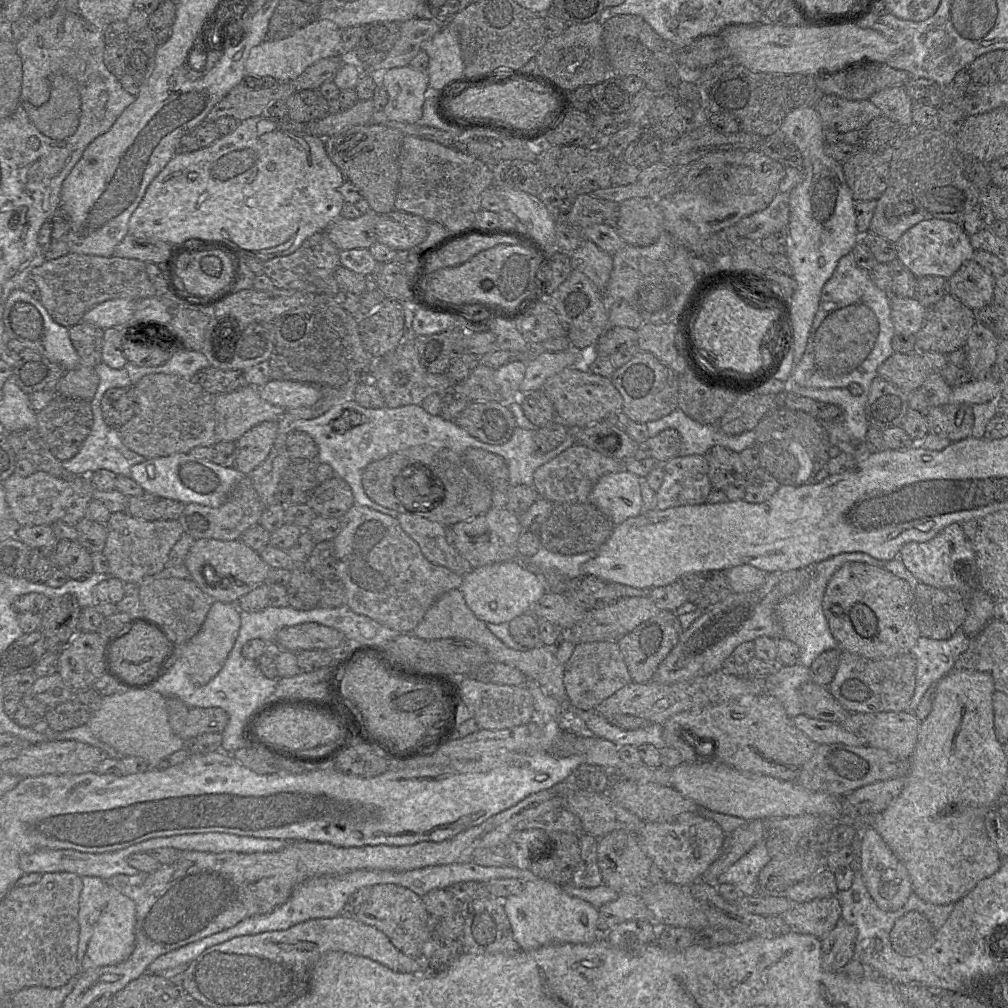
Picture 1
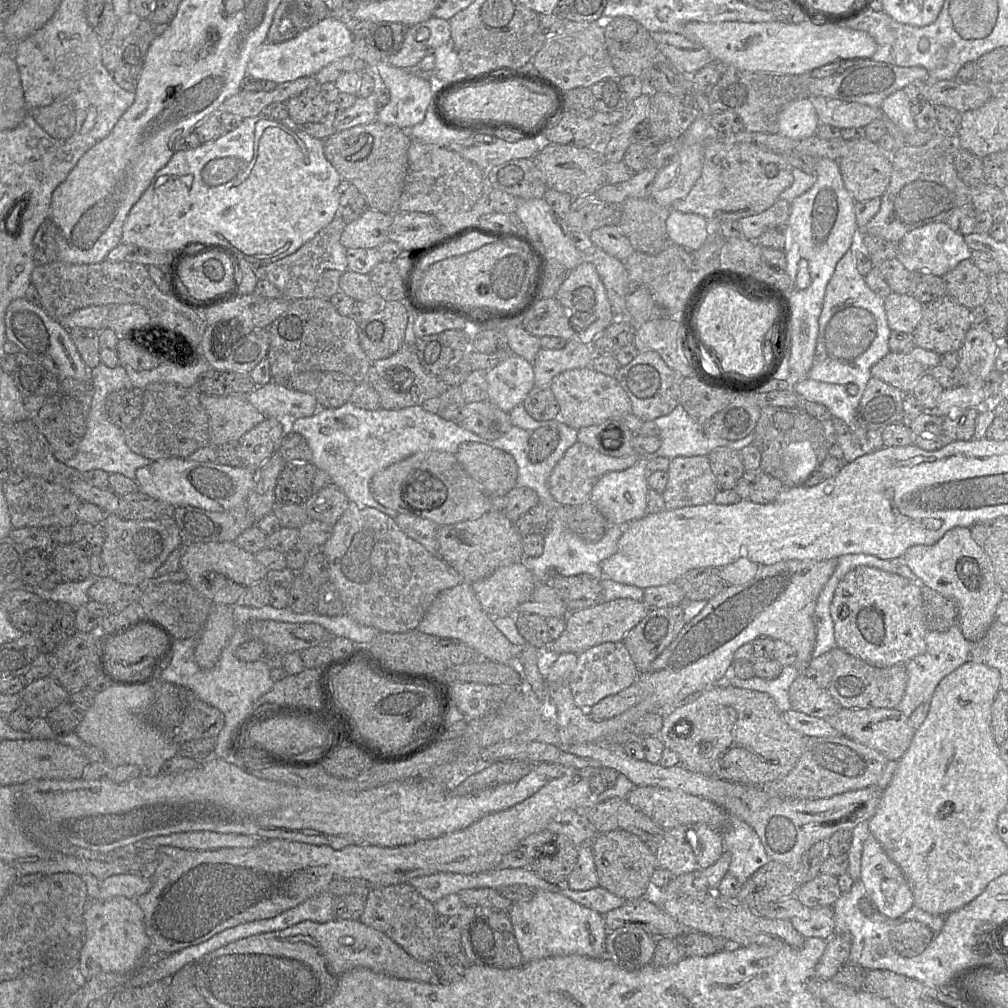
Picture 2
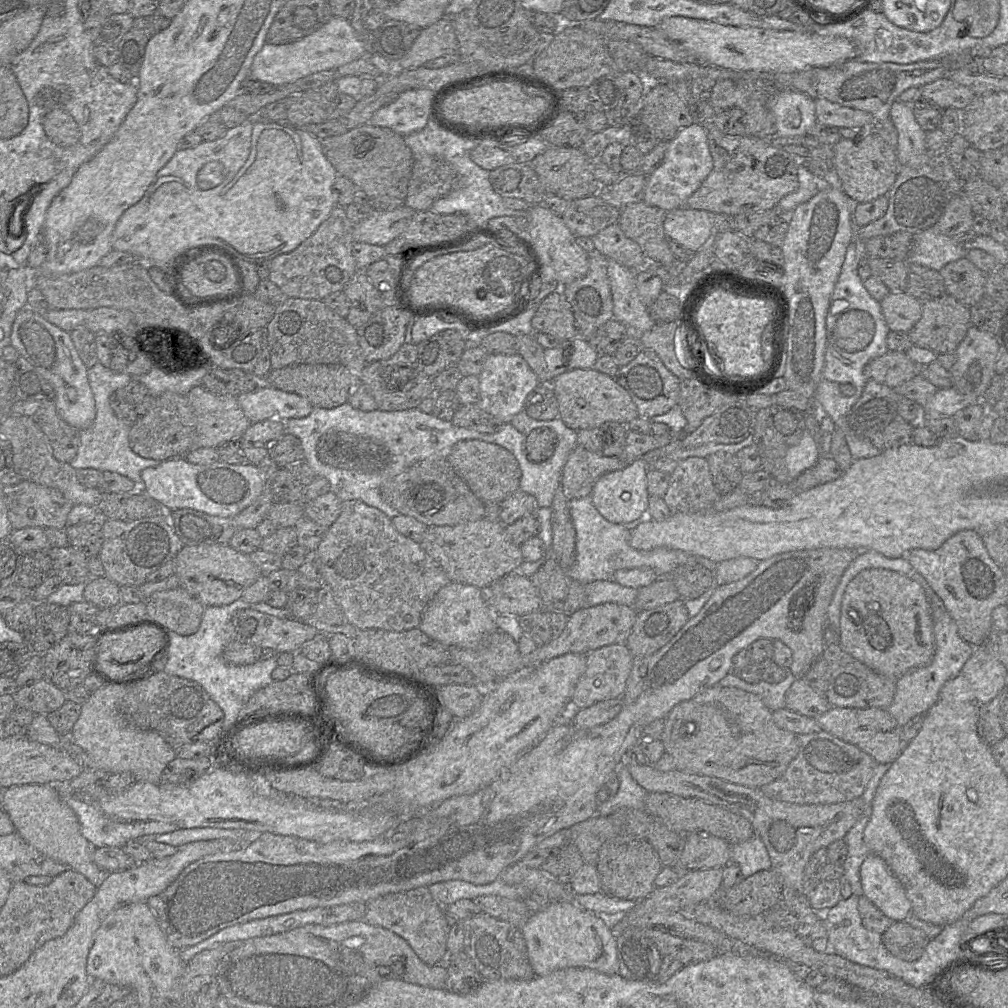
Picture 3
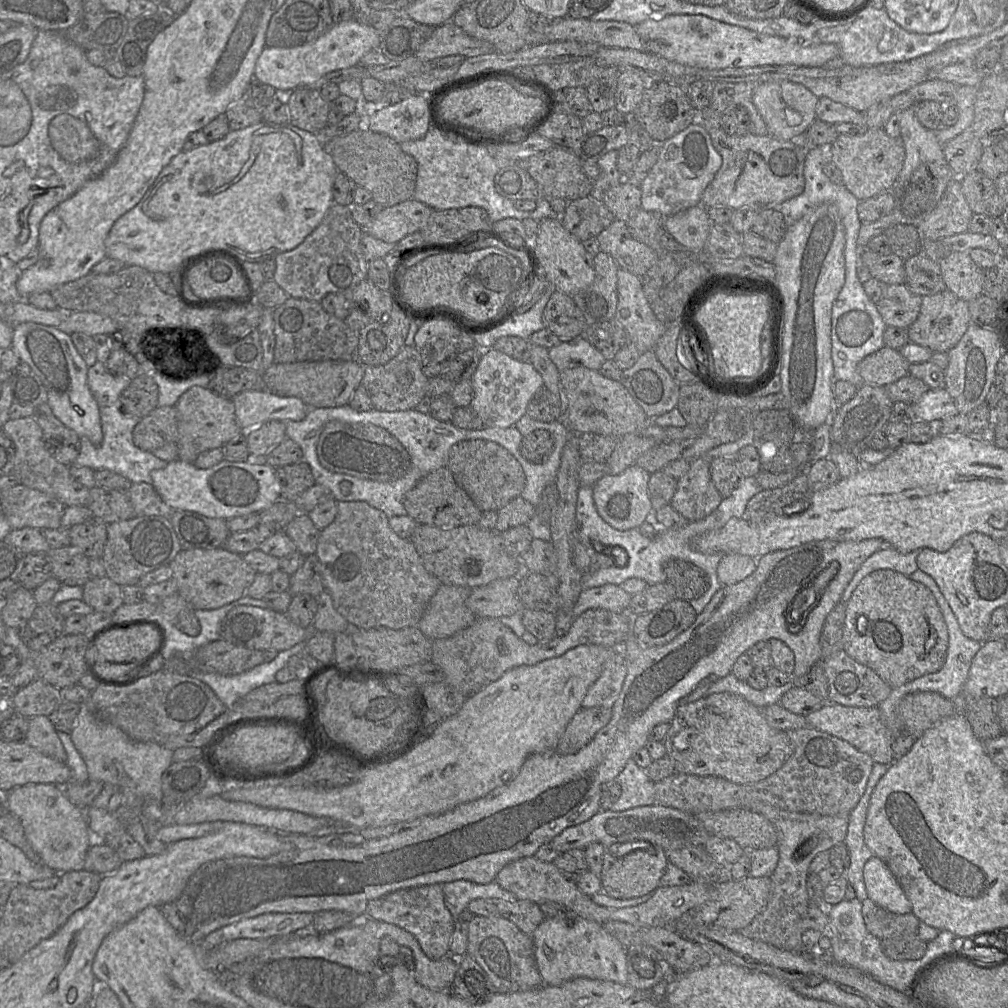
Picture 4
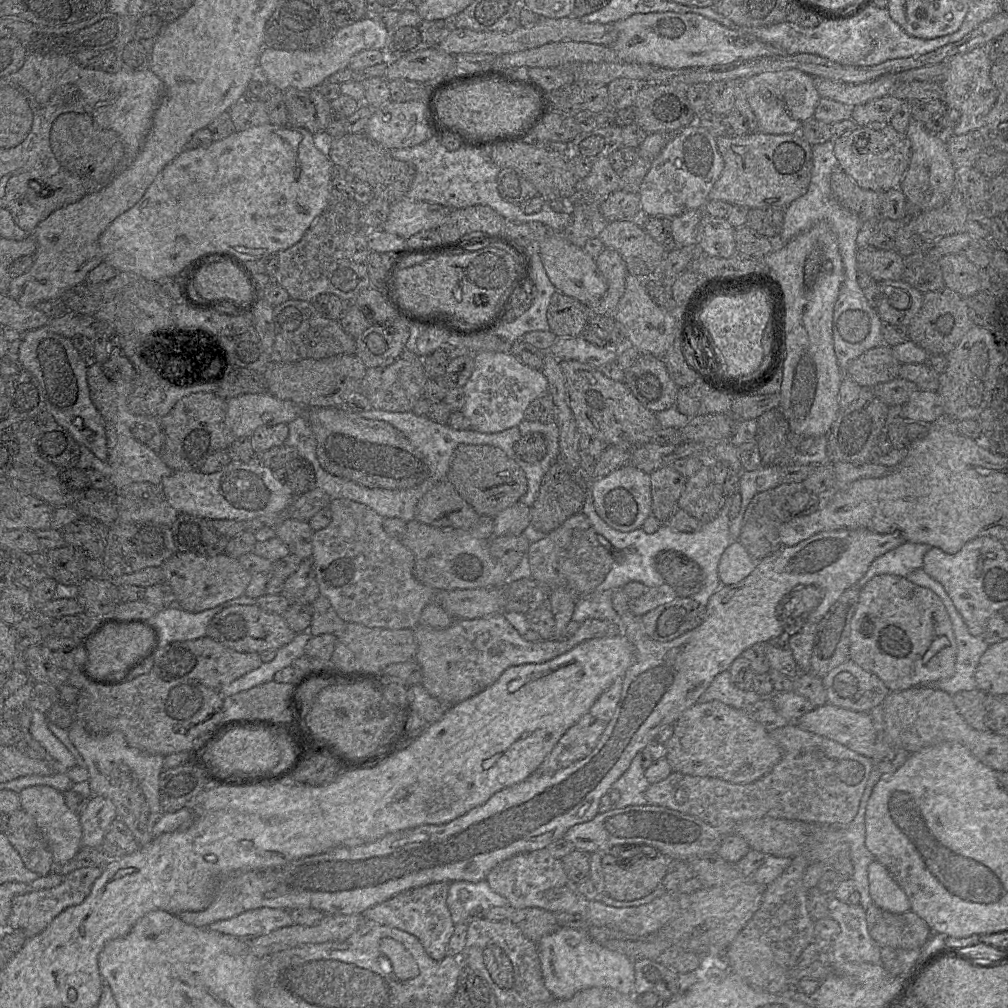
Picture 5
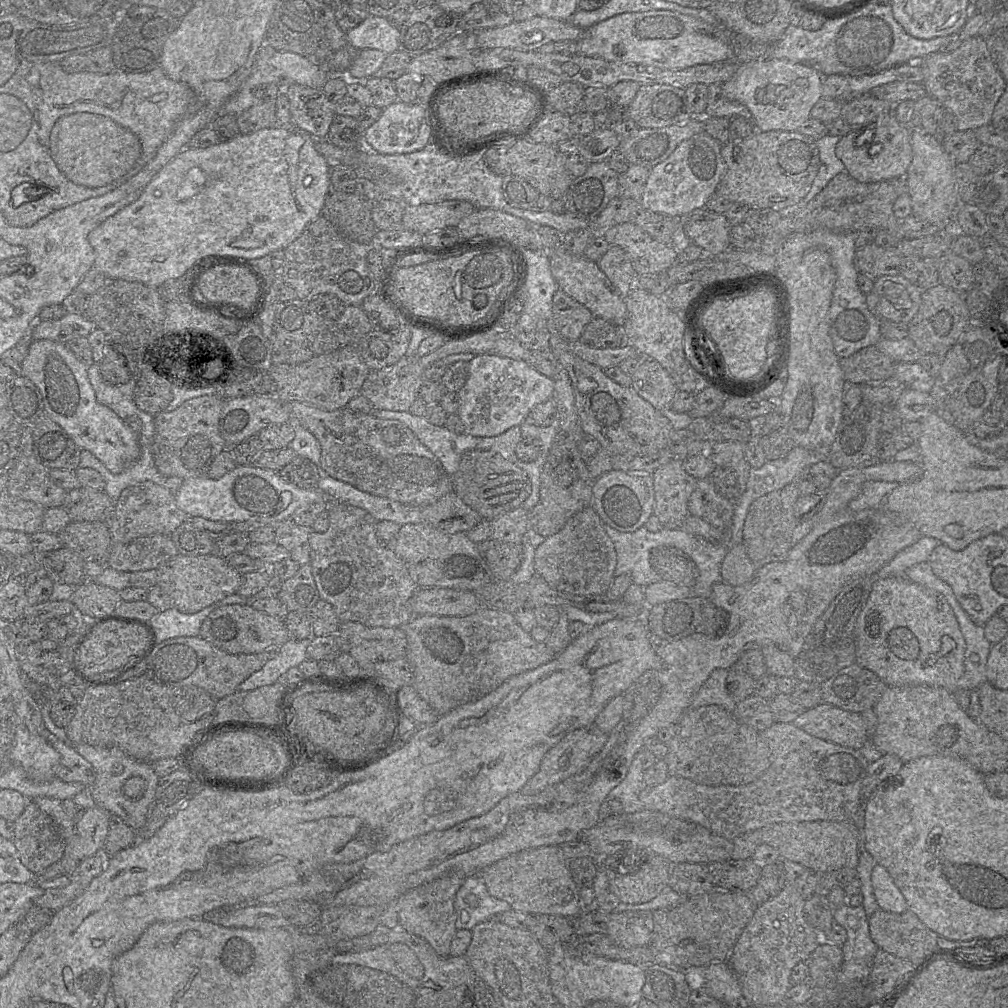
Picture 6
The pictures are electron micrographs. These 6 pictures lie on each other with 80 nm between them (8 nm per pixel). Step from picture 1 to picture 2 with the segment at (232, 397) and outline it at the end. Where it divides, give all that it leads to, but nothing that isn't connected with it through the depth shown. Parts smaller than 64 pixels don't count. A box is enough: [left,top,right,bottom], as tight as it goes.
[200,393,266,447]

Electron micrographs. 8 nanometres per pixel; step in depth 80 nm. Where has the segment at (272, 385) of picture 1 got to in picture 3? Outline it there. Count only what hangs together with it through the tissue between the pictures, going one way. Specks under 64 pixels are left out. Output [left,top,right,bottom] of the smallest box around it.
[237,385,313,423]

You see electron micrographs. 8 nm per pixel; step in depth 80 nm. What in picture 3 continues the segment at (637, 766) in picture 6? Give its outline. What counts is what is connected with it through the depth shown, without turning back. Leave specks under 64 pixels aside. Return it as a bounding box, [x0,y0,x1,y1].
[598,765,648,816]

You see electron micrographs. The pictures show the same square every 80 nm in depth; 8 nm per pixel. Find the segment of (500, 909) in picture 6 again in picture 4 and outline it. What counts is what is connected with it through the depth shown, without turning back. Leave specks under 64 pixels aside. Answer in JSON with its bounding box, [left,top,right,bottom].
[442,880,516,921]

